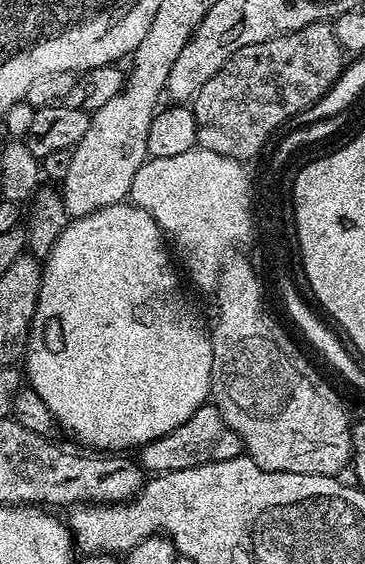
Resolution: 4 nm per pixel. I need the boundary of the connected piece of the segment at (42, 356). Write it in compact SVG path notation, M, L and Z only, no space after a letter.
M121 201L84 218L68 221L57 244L53 244L49 256L43 262L43 279L37 300L37 312L33 316L31 331L27 337L25 378L35 389L37 396L45 400L45 408L53 412L56 423L60 427L64 426L77 441L84 442L87 445L84 447L94 448L99 452L131 452L131 449L134 451L136 448L142 448L153 440L173 432L173 428L181 428L181 424L185 424L185 420L189 420L189 416L193 416L193 412L197 412L197 408L201 408L211 398L212 331L208 323L207 326L203 323L194 300L187 298L186 292L183 291L183 286L179 283L180 271L177 266L175 271L175 266L171 263L172 251L169 246L167 251L166 245L168 246L168 243L165 241L163 230L155 223L153 216L149 216L149 212L145 212L140 206Z

